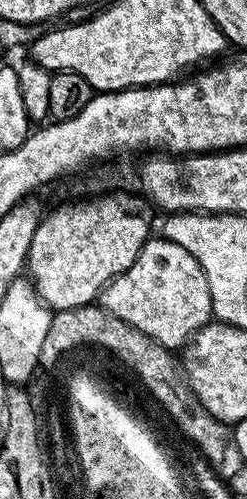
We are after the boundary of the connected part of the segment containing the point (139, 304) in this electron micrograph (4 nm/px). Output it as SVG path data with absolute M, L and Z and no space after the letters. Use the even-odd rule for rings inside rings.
M161 238L146 241L136 262L102 289L100 303L108 314L116 314L120 322L136 326L136 330L171 350L189 344L190 337L211 323L214 315L208 278L204 278L200 262L196 262L184 246L176 246L176 242Z

